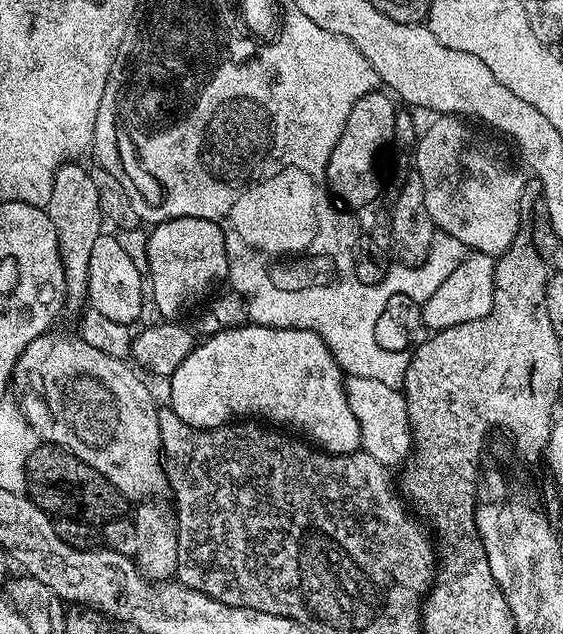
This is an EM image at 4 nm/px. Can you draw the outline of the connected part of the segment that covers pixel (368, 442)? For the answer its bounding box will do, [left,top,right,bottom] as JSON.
[345,375,413,469]

